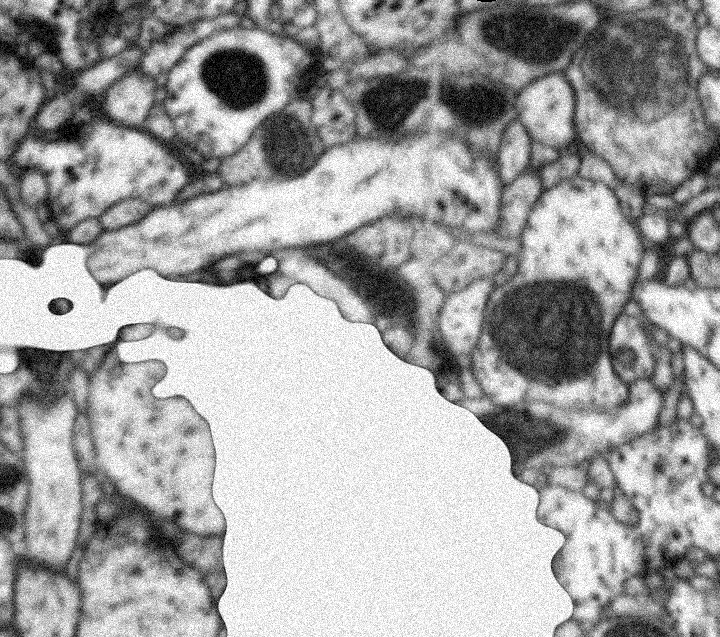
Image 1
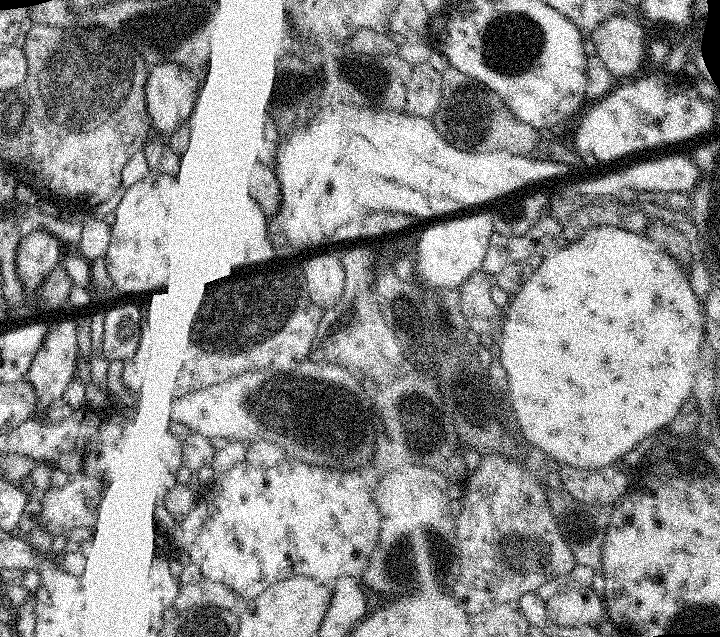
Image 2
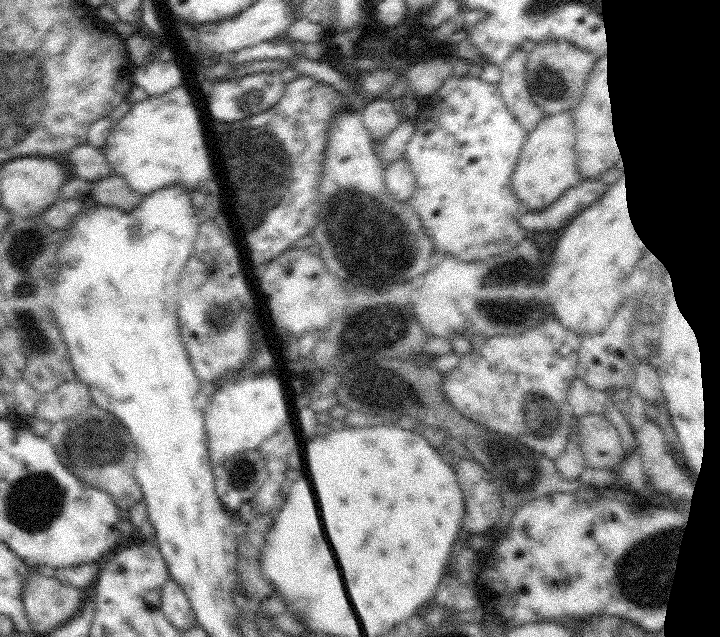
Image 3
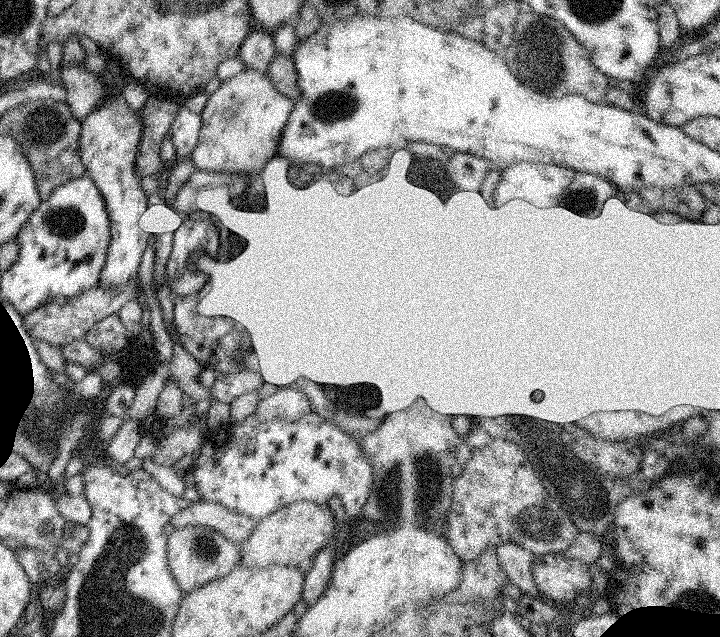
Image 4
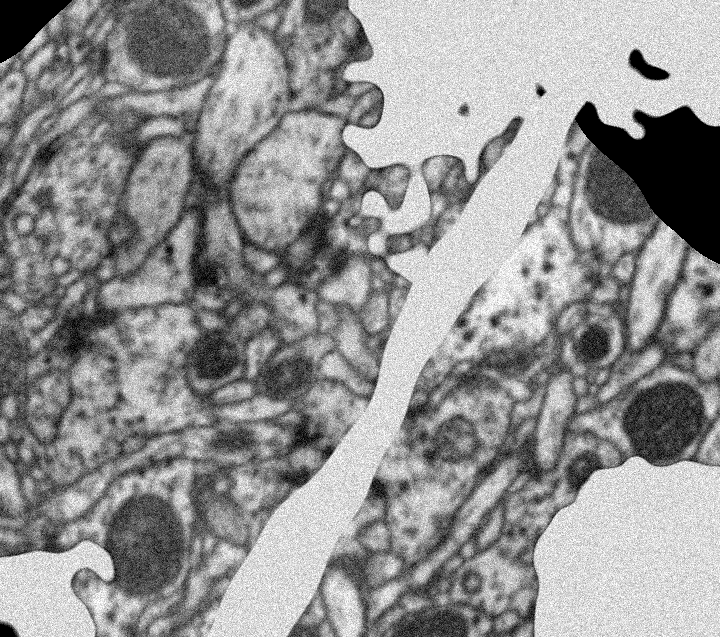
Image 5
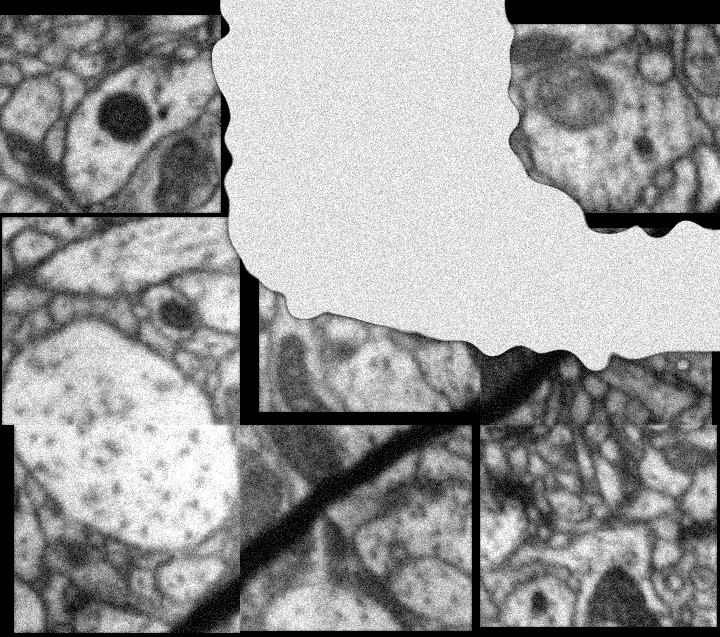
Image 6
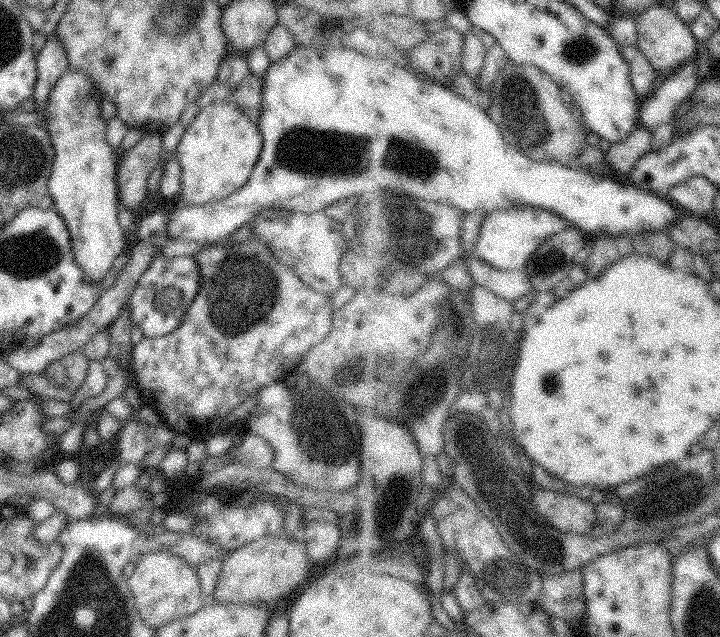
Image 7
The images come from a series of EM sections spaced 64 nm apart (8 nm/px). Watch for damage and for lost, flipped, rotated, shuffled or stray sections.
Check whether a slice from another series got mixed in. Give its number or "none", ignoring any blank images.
5

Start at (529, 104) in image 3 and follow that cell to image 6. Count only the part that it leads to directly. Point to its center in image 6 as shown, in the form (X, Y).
(498, 584)

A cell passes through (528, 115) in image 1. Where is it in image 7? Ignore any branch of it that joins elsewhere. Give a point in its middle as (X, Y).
(246, 23)

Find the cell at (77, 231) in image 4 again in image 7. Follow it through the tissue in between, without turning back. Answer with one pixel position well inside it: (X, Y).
(27, 284)

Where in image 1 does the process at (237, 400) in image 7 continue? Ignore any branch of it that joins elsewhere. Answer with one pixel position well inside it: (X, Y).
(547, 328)

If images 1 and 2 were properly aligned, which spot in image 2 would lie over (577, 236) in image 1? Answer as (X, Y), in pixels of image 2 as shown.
(159, 239)

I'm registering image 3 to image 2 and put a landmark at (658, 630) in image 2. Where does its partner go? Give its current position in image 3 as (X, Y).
(640, 531)

